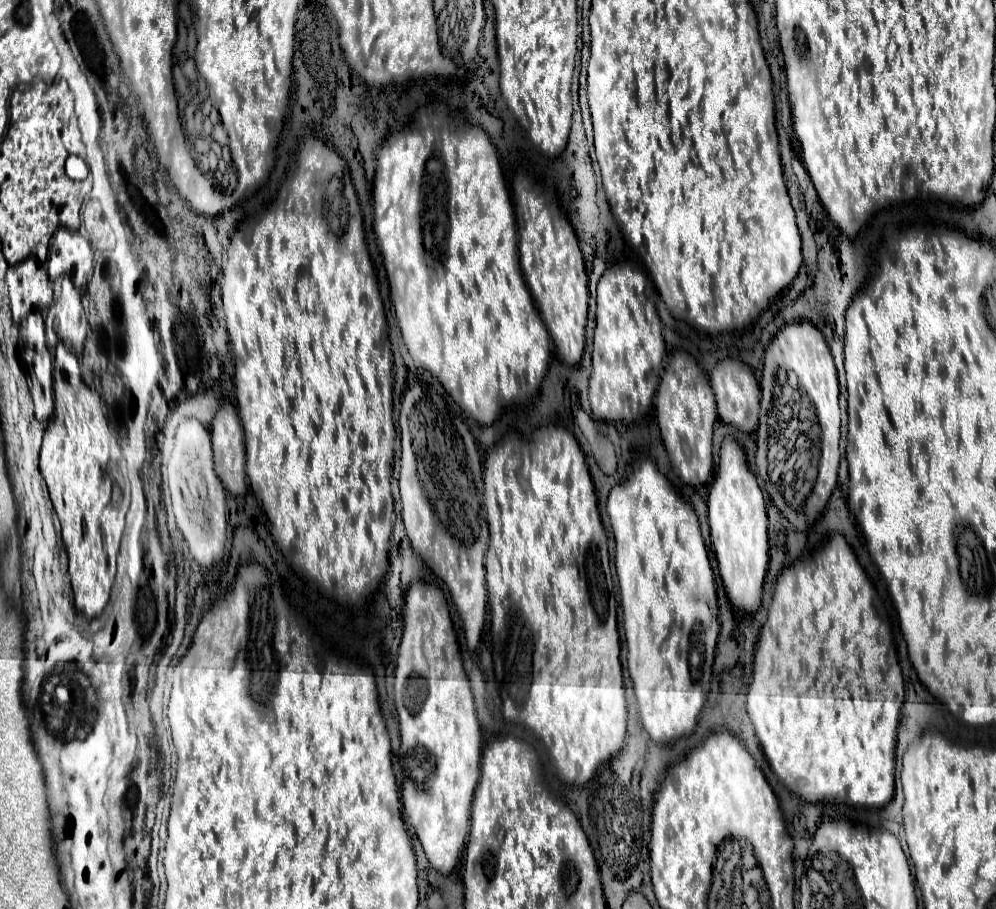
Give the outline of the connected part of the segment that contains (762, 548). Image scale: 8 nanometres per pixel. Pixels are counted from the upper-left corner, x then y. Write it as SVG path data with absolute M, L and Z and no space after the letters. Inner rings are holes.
M725 437L721 445L719 465L717 465L715 481L709 489L707 507L709 507L711 541L729 601L737 609L753 613L761 605L761 589L769 563L767 509L757 477L749 469L747 455L733 437Z

